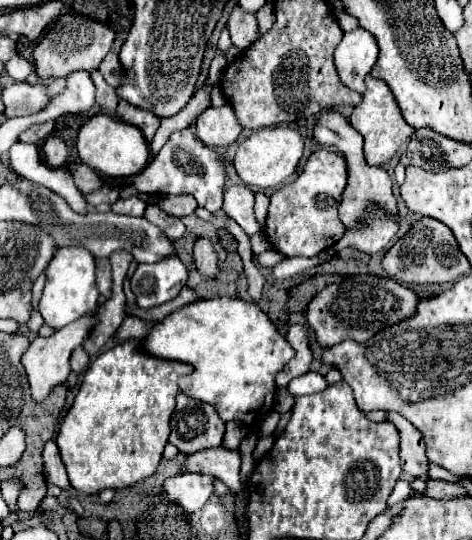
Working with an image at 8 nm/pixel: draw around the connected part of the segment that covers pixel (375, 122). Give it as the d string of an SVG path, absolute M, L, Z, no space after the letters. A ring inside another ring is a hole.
M370 74L366 76L366 92L364 92L364 100L362 104L358 104L352 114L350 114L350 124L364 136L364 156L366 162L372 166L384 166L402 144L406 144L412 134L414 128L410 124L406 124L406 120L400 114L400 108L390 92L390 88L386 86L386 82L372 78Z

